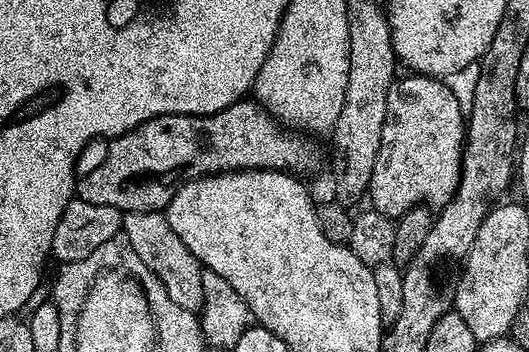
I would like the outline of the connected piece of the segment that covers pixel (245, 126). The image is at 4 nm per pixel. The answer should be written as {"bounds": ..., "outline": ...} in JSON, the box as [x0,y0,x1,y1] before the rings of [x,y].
{"bounds":[75,97,320,213],"outline":[[[245,97],[213,115],[163,115],[139,123],[125,135],[116,136],[107,144],[104,160],[79,176],[75,194],[82,201],[90,201],[90,205],[110,205],[122,213],[163,212],[183,183],[201,179],[204,175],[220,175],[224,171],[286,171],[304,177],[307,171],[316,171],[320,167],[320,147],[315,142],[319,143],[307,134],[277,123],[264,107]]]}

